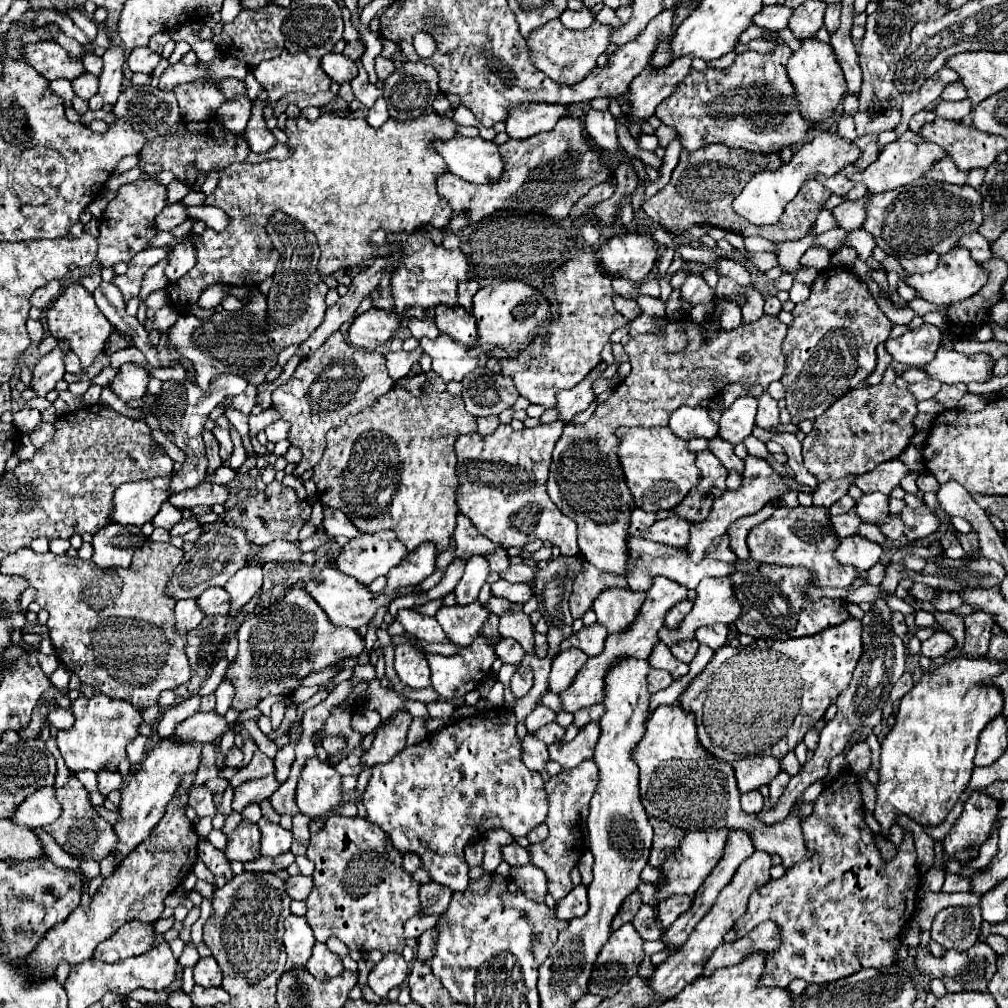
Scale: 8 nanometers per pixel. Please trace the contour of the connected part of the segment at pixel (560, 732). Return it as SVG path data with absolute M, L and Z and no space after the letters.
M552 722L552 724L546 724L540 730L536 730L536 736L538 736L538 740L542 740L546 744L554 744L564 738L564 732L566 730L558 722Z

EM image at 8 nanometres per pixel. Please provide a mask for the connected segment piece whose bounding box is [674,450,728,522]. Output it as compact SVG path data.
M710 450L698 452L696 456L698 456L696 464L698 464L698 470L702 472L702 480L686 496L686 500L682 500L674 508L674 514L686 516L692 522L702 522L710 514L714 500L718 496L722 496L722 492L726 490L728 472L726 472L726 468L722 468L722 462Z

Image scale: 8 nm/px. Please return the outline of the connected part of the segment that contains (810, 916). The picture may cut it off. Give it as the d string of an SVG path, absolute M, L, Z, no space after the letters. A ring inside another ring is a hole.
M842 772L838 778L834 778L826 788L824 792L818 796L816 804L814 804L814 810L810 816L806 816L802 820L802 832L804 832L804 840L806 840L806 846L808 850L814 852L814 856L806 862L800 862L800 864L794 864L792 868L786 870L786 874L778 880L770 880L768 884L764 884L762 888L758 888L756 892L752 892L750 896L750 904L748 904L748 910L746 914L736 920L736 930L738 930L738 938L746 936L756 924L764 922L764 920L772 920L780 926L780 938L782 938L782 944L778 950L770 952L768 958L766 958L766 972L762 974L762 986L778 986L778 988L788 988L788 984L796 978L802 978L806 982L830 982L830 980L840 980L840 978L846 978L854 972L860 972L862 968L882 968L882 966L888 966L894 962L894 950L900 946L900 936L902 936L902 928L906 926L906 922L912 920L914 916L914 910L916 910L916 892L920 888L920 874L918 874L918 868L916 868L916 850L914 850L914 838L912 838L912 832L910 830L904 830L904 838L902 838L902 844L896 848L896 856L892 860L884 860L880 856L880 850L876 846L876 840L874 840L874 832L866 826L864 822L864 806L862 806L862 790L860 790L860 780L856 774L852 772Z

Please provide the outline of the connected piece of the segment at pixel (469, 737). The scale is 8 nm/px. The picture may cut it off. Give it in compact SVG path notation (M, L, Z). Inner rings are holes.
M488 710L466 716L462 720L452 720L438 732L430 734L420 744L408 746L398 756L386 764L376 764L362 796L366 806L366 818L378 824L386 836L392 840L398 852L416 852L422 858L422 866L428 870L430 878L450 890L462 892L468 878L468 864L464 860L464 846L468 840L478 838L490 828L504 828L508 822L508 832L514 838L528 836L532 828L544 822L548 814L544 780L540 772L532 772L522 764L522 744L516 738L516 716L510 710Z

